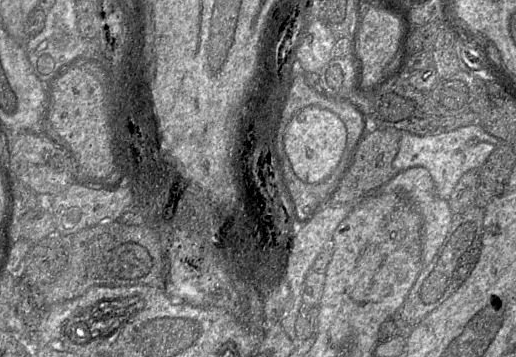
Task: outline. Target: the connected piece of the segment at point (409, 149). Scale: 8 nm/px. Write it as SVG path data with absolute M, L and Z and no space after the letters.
M469 125L431 136L401 132L399 150L393 160L393 168L395 172L402 172L412 167L427 169L438 196L448 200L461 177L472 169L480 169L499 143L500 139L486 132L481 125Z

